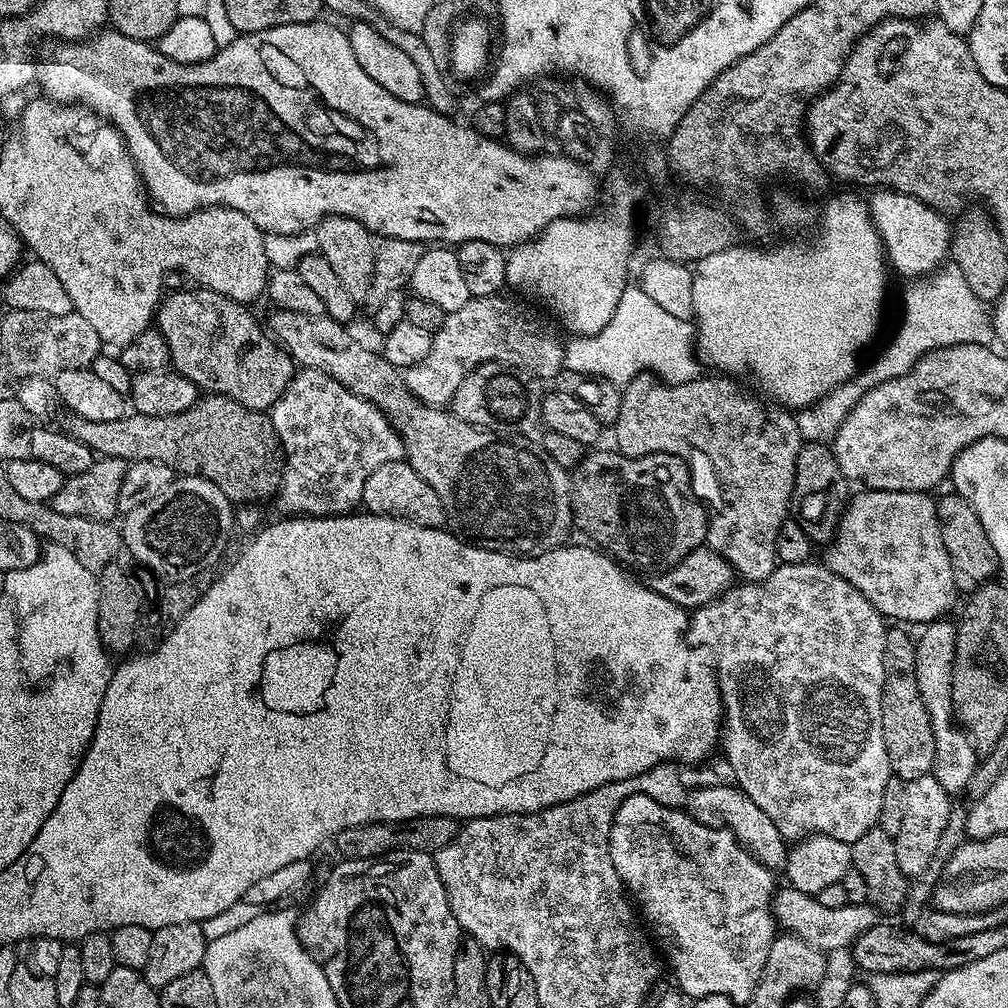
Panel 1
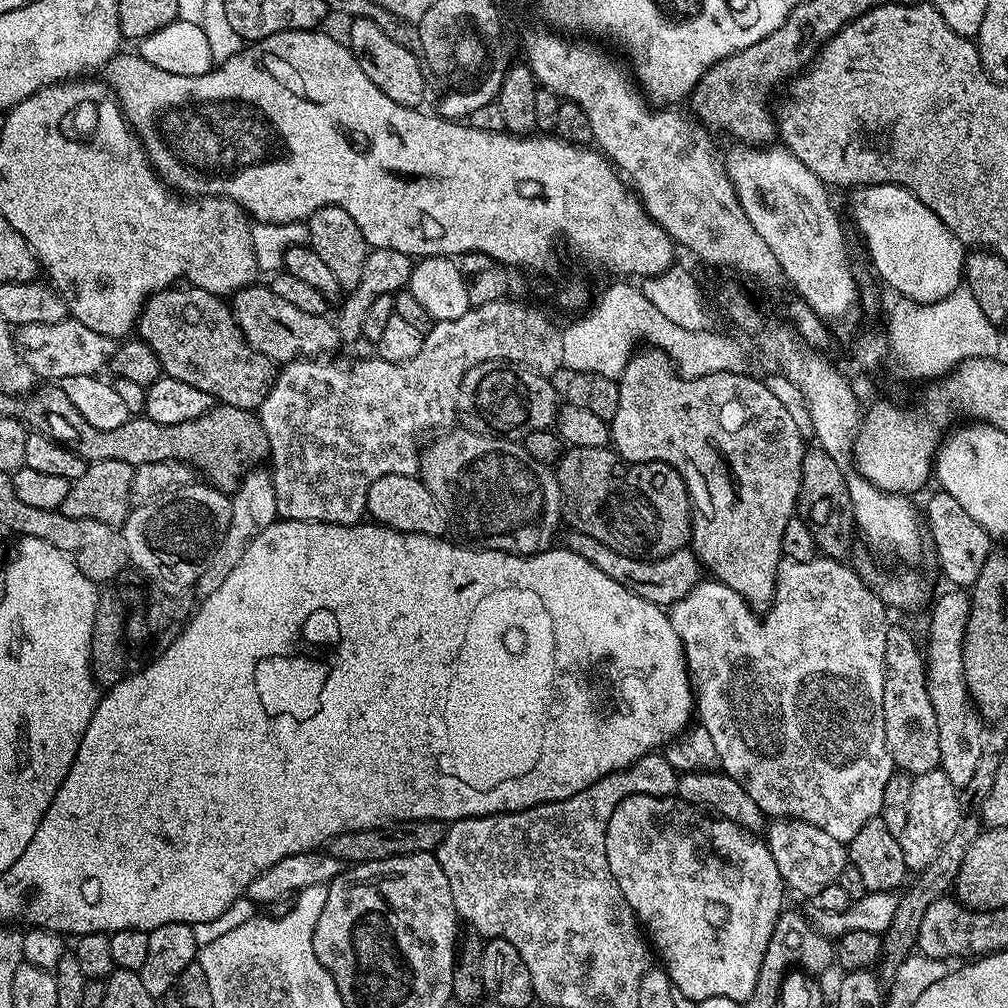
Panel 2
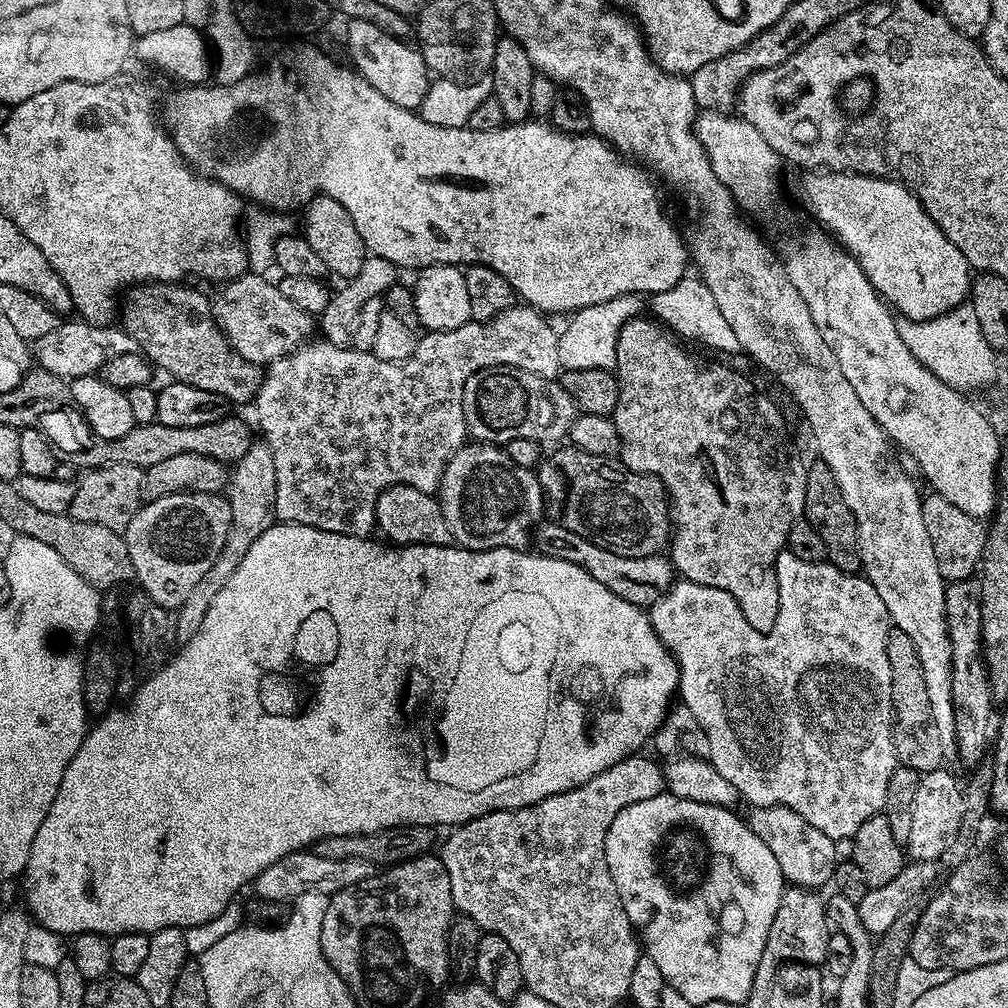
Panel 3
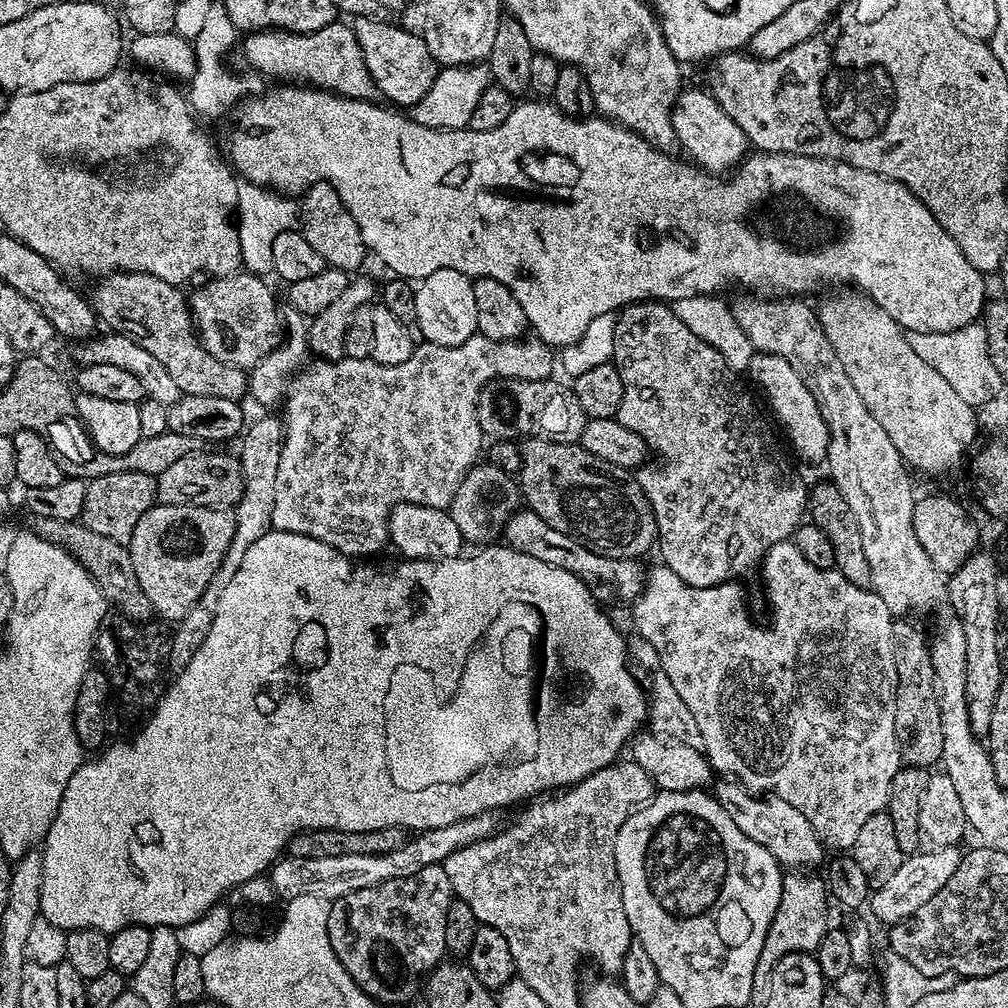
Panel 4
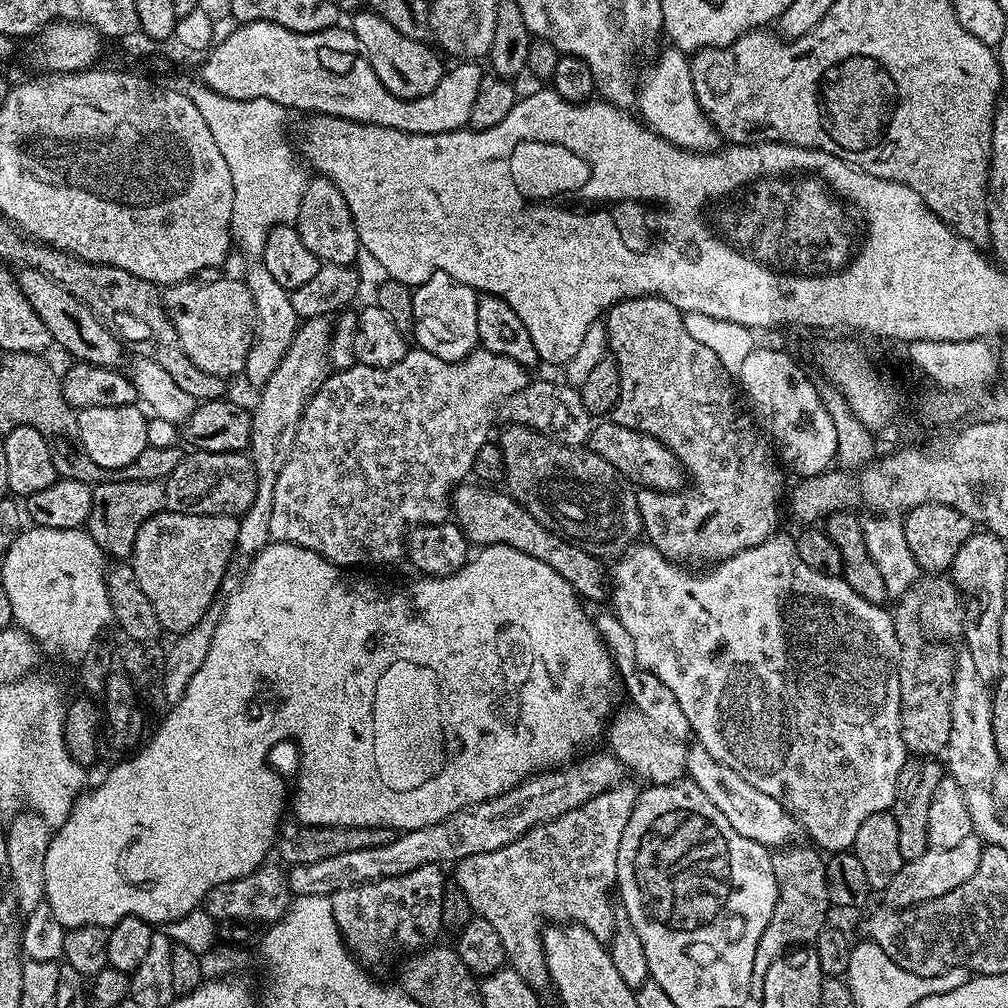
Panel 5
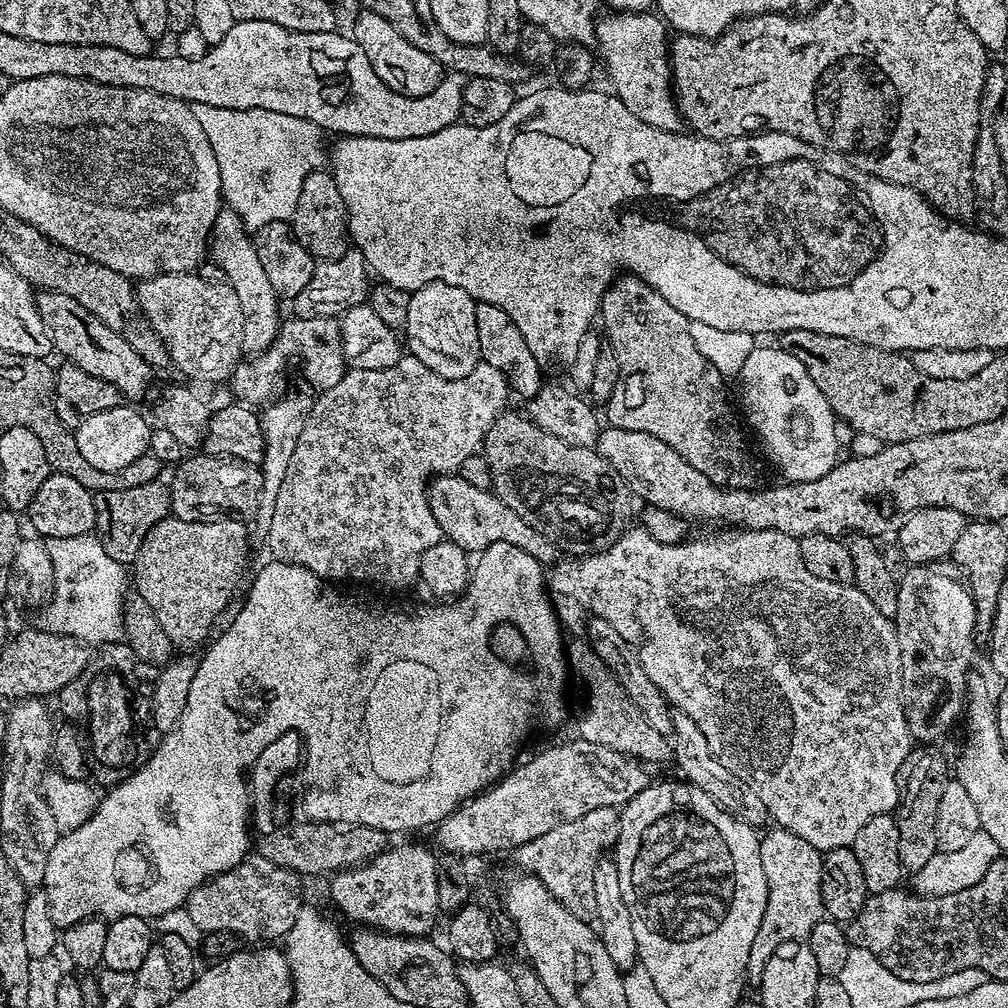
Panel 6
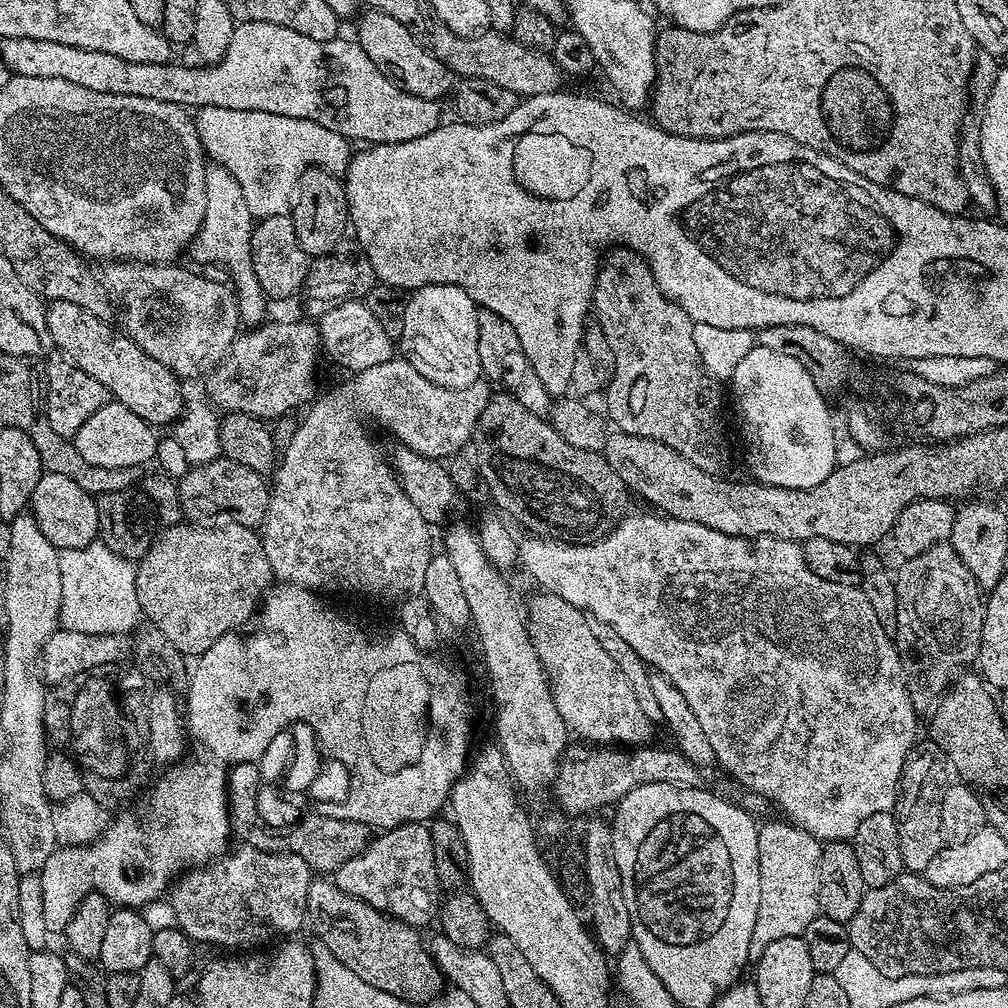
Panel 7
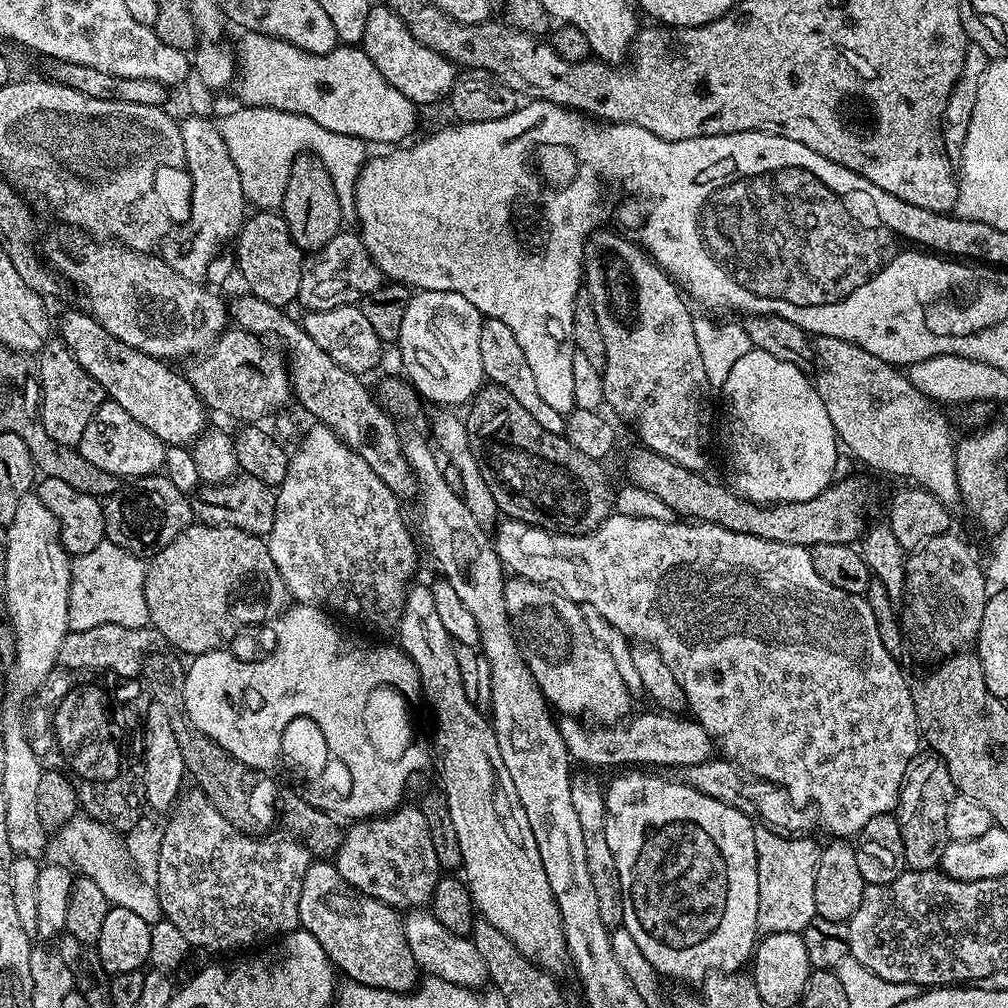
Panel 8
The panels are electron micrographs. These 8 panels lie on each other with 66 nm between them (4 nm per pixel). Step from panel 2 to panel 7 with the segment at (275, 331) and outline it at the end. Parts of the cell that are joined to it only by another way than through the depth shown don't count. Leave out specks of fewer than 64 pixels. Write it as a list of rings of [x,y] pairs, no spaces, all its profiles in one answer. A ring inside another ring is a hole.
[[[112,262],[102,272],[109,297],[124,315],[123,331],[150,358],[158,358],[177,377],[200,376],[217,368],[241,331],[240,311],[227,283],[207,280],[175,263]]]

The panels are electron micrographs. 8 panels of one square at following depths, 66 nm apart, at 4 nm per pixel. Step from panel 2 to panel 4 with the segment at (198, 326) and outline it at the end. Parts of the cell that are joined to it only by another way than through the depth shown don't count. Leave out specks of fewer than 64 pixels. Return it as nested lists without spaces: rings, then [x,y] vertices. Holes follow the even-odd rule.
[[[109,272],[95,281],[90,303],[101,325],[119,329],[137,340],[174,378],[174,386],[185,396],[230,398],[243,401],[248,392],[249,373],[233,364],[218,362],[200,343],[194,327],[192,309],[175,284],[145,272]],[[120,324],[120,328],[118,327]]]

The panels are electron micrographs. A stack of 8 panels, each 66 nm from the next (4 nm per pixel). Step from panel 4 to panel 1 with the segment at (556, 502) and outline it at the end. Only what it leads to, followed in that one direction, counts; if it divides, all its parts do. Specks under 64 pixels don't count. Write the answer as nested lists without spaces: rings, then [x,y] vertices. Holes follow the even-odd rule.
[[[619,450],[611,451],[612,452],[589,451],[581,458],[580,464],[577,465],[576,468],[571,469],[570,495],[572,497],[572,522],[575,531],[585,532],[585,534],[593,540],[589,541],[591,541],[599,551],[611,556],[613,560],[619,562],[621,565],[627,566],[629,569],[656,568],[652,570],[663,570],[673,568],[678,562],[682,562],[682,558],[686,558],[686,554],[690,554],[694,549],[701,547],[708,538],[709,511],[704,507],[704,503],[694,494],[692,475],[688,469],[688,464],[682,458],[671,456],[665,452],[646,454],[645,456],[624,456]]]

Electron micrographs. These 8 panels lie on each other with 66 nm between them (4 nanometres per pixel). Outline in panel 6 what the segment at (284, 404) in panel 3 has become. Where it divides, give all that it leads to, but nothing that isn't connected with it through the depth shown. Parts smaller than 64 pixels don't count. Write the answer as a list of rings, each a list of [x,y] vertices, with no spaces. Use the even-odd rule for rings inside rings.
[[[228,206],[221,207],[218,218],[212,227],[210,237],[210,260],[224,271],[223,279],[238,294],[238,306],[242,310],[242,348],[245,353],[255,354],[264,351],[276,336],[276,330],[282,323],[280,316],[281,301],[276,295],[270,278],[266,278],[266,269],[258,262],[258,250],[245,228],[242,218]],[[410,354],[401,355],[400,361],[394,366],[390,366],[386,370],[358,370],[357,368],[348,370],[338,386],[331,386],[325,392],[319,393],[315,397],[312,412],[308,416],[306,426],[302,426],[302,438],[298,438],[298,446],[294,446],[294,458],[290,458],[290,466],[286,470],[286,478],[282,478],[282,490],[278,490],[278,498],[274,502],[274,518],[270,518],[270,530],[266,547],[273,553],[275,559],[285,560],[288,564],[301,564],[306,566],[306,570],[310,570],[314,574],[318,574],[326,582],[340,582],[336,580],[361,580],[364,584],[381,584],[384,588],[408,588],[412,583],[420,580],[420,559],[422,554],[426,554],[426,550],[430,550],[430,546],[434,546],[442,539],[442,533],[438,522],[434,518],[434,514],[430,508],[428,501],[428,486],[430,481],[437,476],[447,476],[449,474],[459,473],[460,467],[469,458],[481,451],[484,439],[486,438],[486,430],[490,430],[490,426],[494,426],[494,418],[498,418],[500,413],[509,407],[508,396],[510,397],[510,385],[507,376],[502,370],[498,370],[494,366],[486,363],[477,364],[474,370],[470,370],[470,374],[466,374],[466,378],[442,378],[442,374],[434,374],[434,370],[430,370],[430,366],[426,366],[422,362],[418,362],[418,358],[414,358]]]

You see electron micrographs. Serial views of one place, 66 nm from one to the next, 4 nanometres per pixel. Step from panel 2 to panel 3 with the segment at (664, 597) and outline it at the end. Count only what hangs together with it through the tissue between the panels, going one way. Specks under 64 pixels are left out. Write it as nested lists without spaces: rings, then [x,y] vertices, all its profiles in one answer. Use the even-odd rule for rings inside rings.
[[[541,522],[534,529],[534,544],[539,555],[562,558],[562,562],[574,562],[574,566],[582,566],[590,578],[602,582],[606,590],[610,590],[618,598],[626,598],[626,602],[651,606],[664,597],[674,583],[674,567],[667,555],[643,556],[642,558],[626,558],[622,554],[614,554],[614,550],[606,550],[586,538],[582,534],[574,534],[574,530],[566,530],[551,522]]]

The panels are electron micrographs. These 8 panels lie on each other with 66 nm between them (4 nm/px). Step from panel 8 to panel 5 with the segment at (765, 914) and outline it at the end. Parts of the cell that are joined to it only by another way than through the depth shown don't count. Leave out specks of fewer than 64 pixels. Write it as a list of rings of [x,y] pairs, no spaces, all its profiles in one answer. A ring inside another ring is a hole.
[[[787,846],[772,852],[774,878],[778,882],[778,902],[774,902],[774,914],[770,914],[770,922],[766,922],[762,938],[758,938],[758,950],[754,950],[754,970],[750,974],[748,995],[756,1002],[762,999],[766,970],[770,970],[771,964],[790,948],[811,945],[826,927],[827,920],[824,919],[828,916],[830,901],[825,857],[815,847],[798,847]]]

